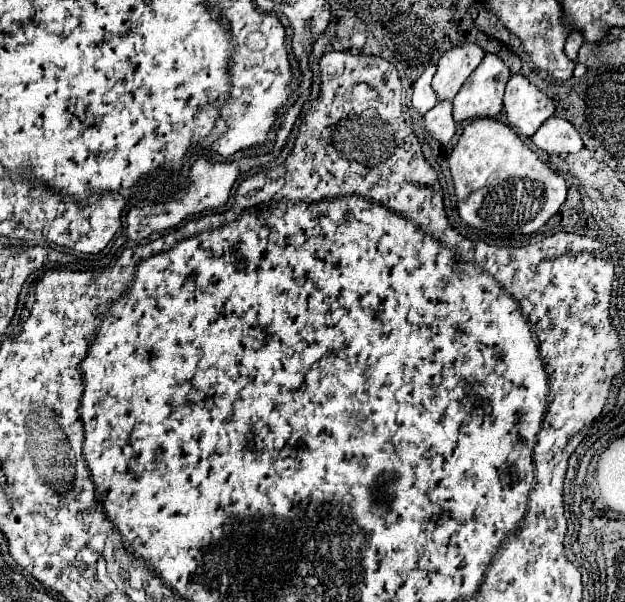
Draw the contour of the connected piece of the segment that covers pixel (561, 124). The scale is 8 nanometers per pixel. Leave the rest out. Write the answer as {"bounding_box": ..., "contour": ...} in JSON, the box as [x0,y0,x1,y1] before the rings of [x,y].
{"bounding_box":[532,117,584,155],"contour":[[[550,117],[532,137],[534,145],[538,149],[542,149],[548,155],[560,155],[560,153],[578,153],[584,145],[582,139],[578,135],[578,131],[574,129],[572,123],[568,123],[566,119],[558,119],[558,117]]]}

